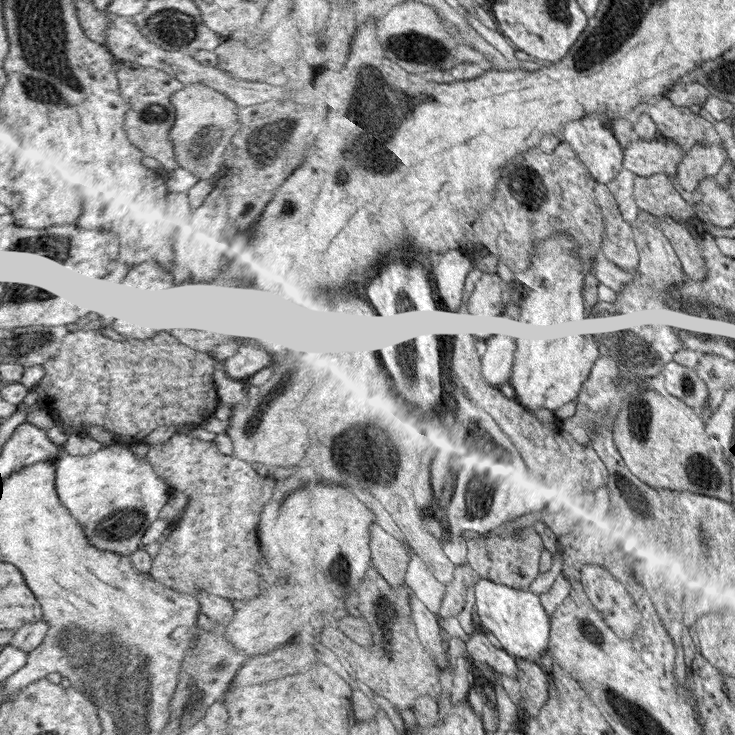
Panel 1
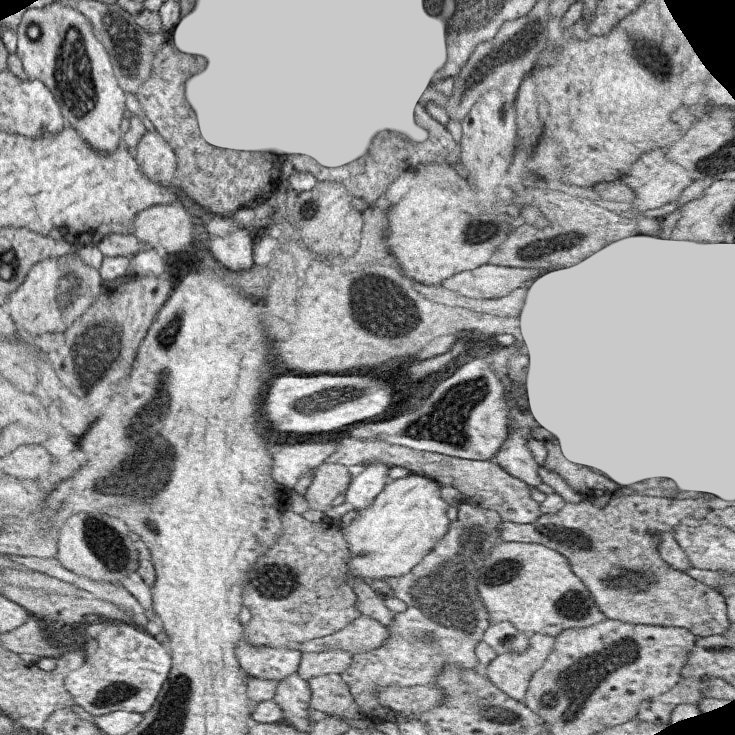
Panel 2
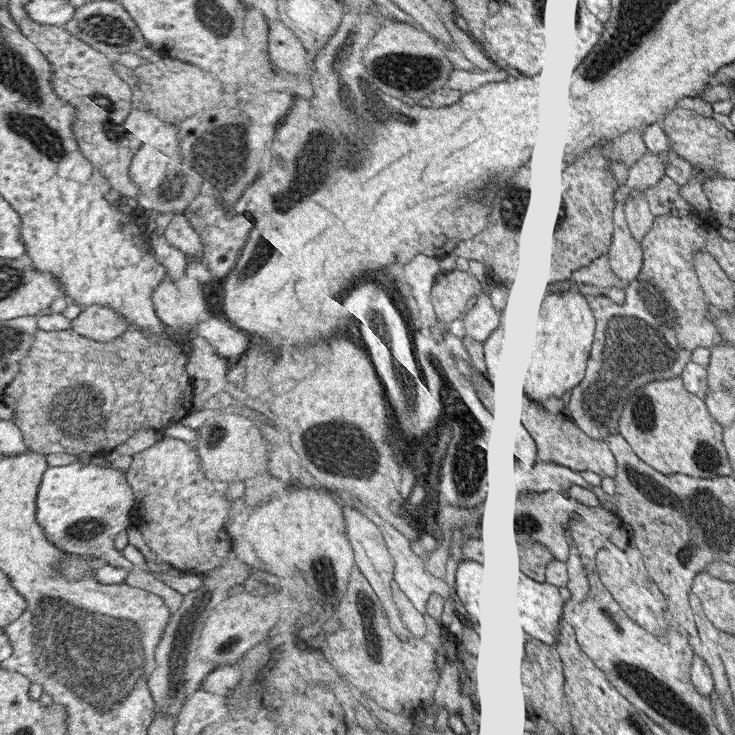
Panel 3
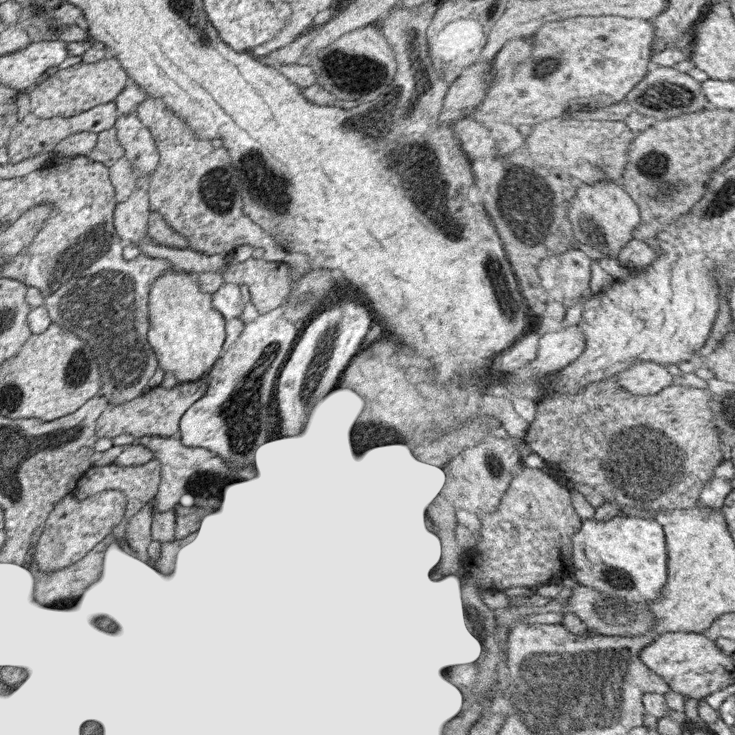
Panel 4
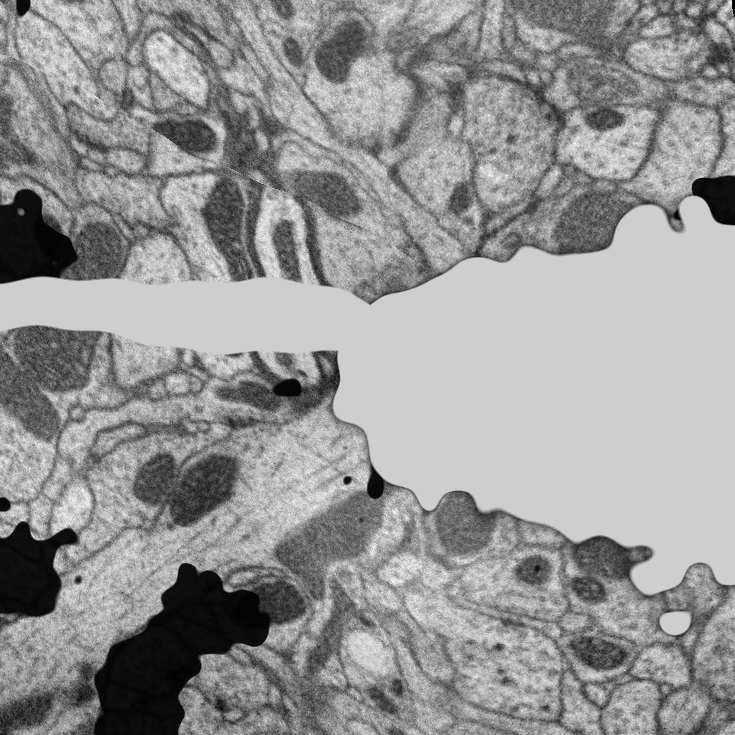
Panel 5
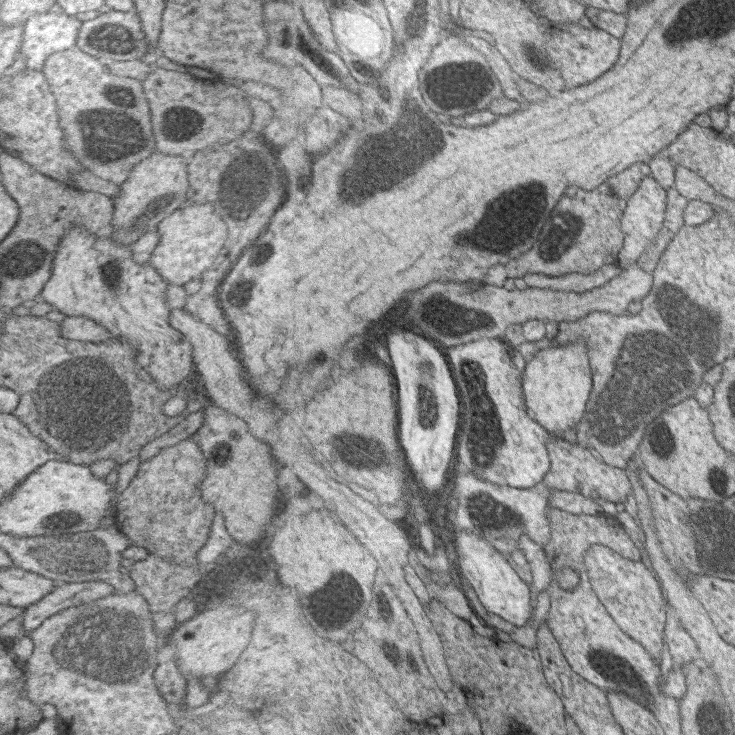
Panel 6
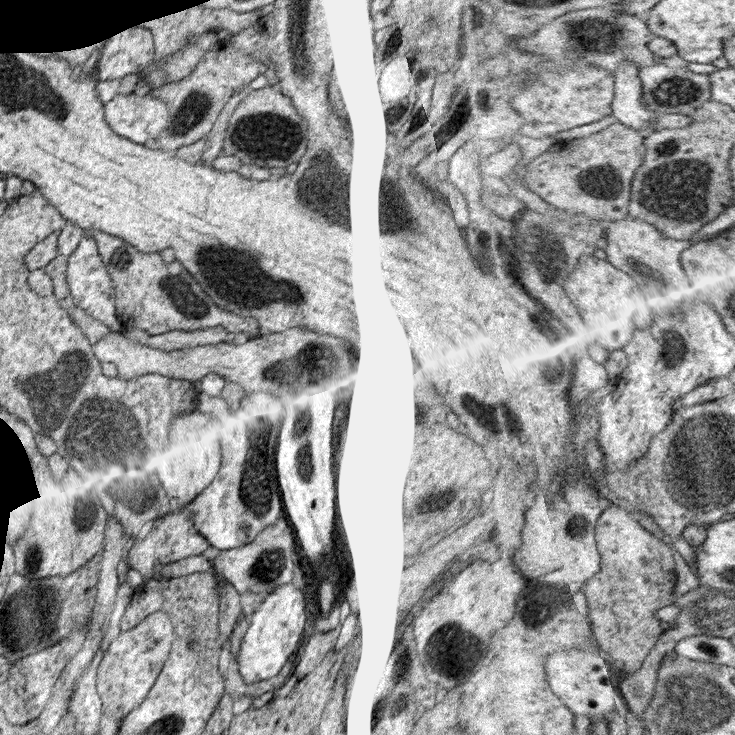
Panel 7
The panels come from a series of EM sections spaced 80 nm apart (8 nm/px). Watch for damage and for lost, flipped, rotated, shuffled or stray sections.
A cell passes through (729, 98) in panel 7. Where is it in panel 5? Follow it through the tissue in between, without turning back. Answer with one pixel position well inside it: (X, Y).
(669, 663)

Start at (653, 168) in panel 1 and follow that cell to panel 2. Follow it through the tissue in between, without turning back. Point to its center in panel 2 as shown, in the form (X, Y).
(293, 698)

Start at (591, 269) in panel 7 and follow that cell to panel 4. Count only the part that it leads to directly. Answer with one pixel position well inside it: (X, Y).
(565, 278)

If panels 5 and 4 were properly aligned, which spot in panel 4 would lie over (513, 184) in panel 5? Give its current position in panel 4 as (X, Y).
(544, 499)

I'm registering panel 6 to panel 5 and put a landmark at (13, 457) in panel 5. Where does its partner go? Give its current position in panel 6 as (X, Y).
(694, 265)

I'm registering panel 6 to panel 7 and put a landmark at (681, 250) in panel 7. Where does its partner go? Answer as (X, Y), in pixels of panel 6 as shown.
(110, 197)

